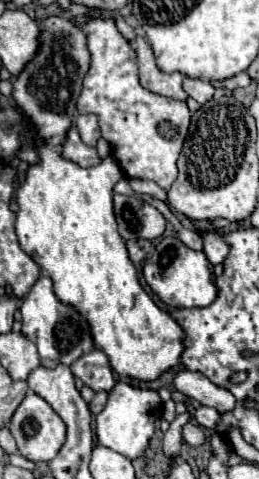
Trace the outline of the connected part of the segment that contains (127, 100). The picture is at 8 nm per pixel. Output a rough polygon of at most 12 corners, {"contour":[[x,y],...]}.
{"contour":[[112,17],[88,21],[78,113],[124,177],[168,191],[186,103],[138,83]]}

